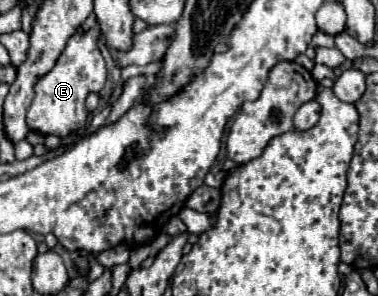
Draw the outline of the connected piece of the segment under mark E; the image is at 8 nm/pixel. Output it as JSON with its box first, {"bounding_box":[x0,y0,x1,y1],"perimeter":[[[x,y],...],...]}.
{"bounding_box":[27,28,107,138],"perimeter":[[[77,28],[77,32],[67,40],[63,52],[59,54],[51,72],[35,82],[35,98],[27,112],[27,126],[39,134],[57,134],[61,138],[69,136],[87,124],[85,98],[93,90],[101,90],[107,80],[105,60],[97,46],[101,32],[99,28],[89,28],[87,32]]]}

